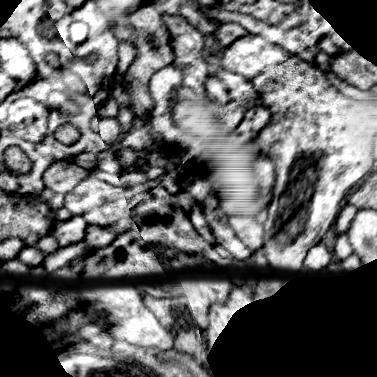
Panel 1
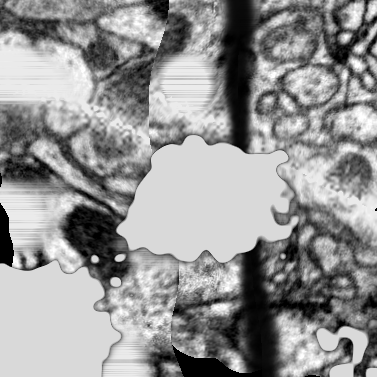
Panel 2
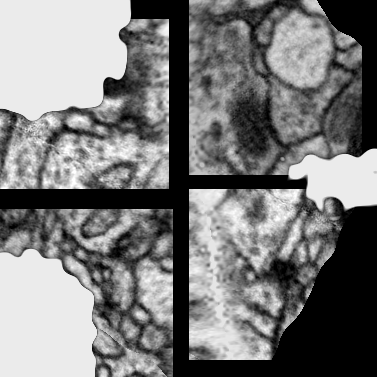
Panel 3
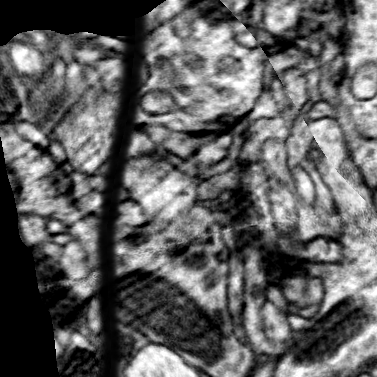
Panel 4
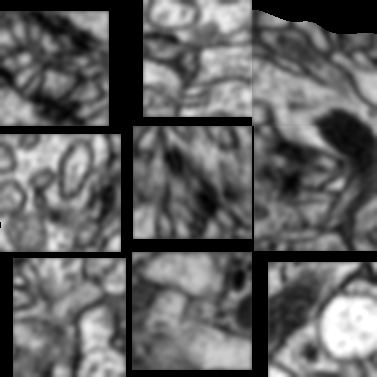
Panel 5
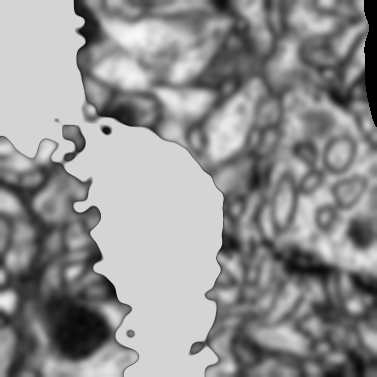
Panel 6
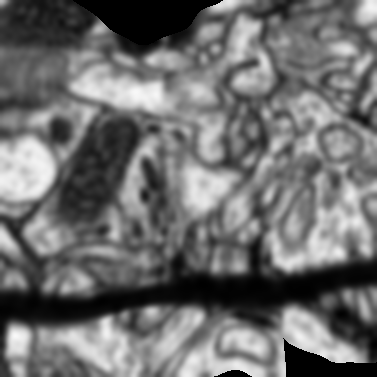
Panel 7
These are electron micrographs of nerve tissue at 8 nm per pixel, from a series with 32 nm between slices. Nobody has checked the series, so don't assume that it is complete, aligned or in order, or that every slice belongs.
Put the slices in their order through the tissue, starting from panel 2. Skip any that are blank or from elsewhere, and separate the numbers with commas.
2, 1, 4, 7, 5, 6, 3

